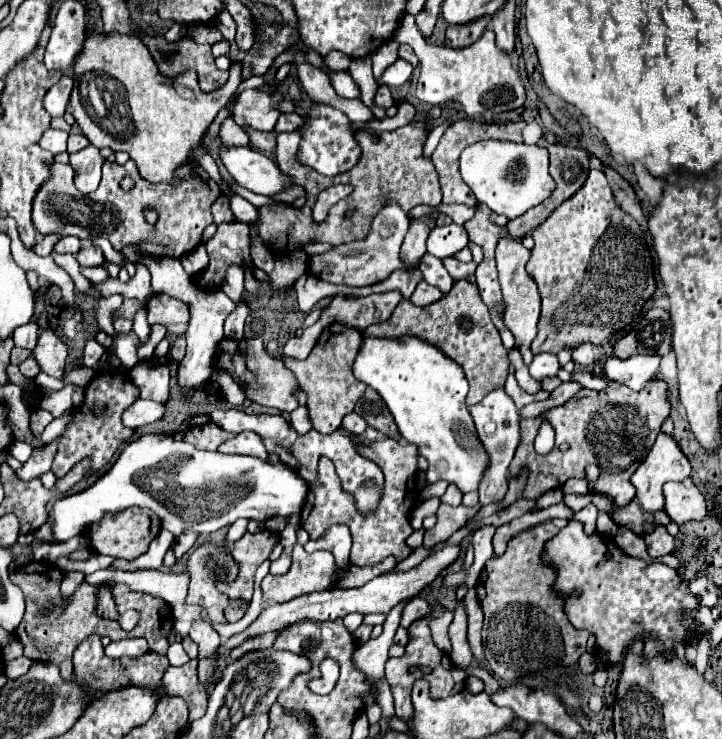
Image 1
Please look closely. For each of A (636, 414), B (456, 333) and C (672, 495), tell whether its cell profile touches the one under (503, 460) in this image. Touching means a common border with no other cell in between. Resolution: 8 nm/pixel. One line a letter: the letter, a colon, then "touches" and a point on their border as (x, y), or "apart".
A: touches (516, 448)
B: touches (486, 395)
C: apart

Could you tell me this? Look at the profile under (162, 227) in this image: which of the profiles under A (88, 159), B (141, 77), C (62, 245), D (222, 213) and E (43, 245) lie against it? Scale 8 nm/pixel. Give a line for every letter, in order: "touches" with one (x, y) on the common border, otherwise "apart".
A: touches (75, 184)
B: touches (160, 181)
C: touches (74, 236)
D: touches (211, 206)
E: touches (51, 233)

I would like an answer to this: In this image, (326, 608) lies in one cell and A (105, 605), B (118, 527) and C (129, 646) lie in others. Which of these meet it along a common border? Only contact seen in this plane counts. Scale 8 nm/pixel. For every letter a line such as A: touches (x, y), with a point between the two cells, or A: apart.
A: apart
B: apart
C: apart

